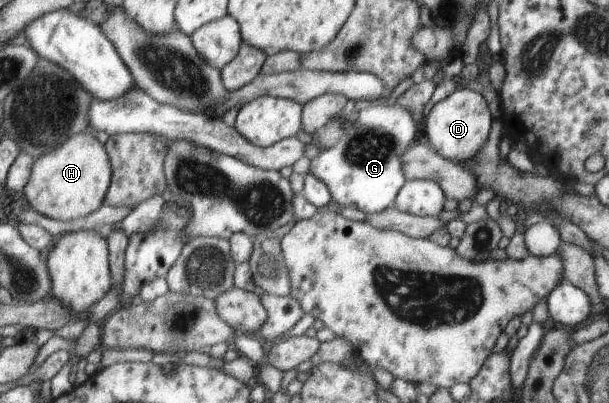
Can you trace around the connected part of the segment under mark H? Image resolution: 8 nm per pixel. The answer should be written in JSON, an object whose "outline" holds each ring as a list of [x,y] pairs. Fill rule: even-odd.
{"outline":[[[87,132],[73,134],[67,142],[35,158],[23,192],[33,210],[49,218],[67,222],[95,212],[111,182],[111,164],[103,144]]]}

